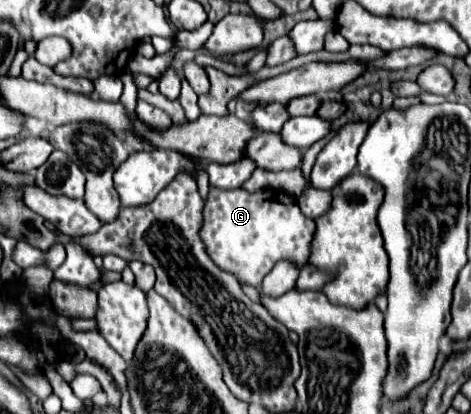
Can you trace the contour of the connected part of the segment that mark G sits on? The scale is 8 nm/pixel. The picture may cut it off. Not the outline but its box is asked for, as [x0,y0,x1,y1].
[200,187,314,287]

